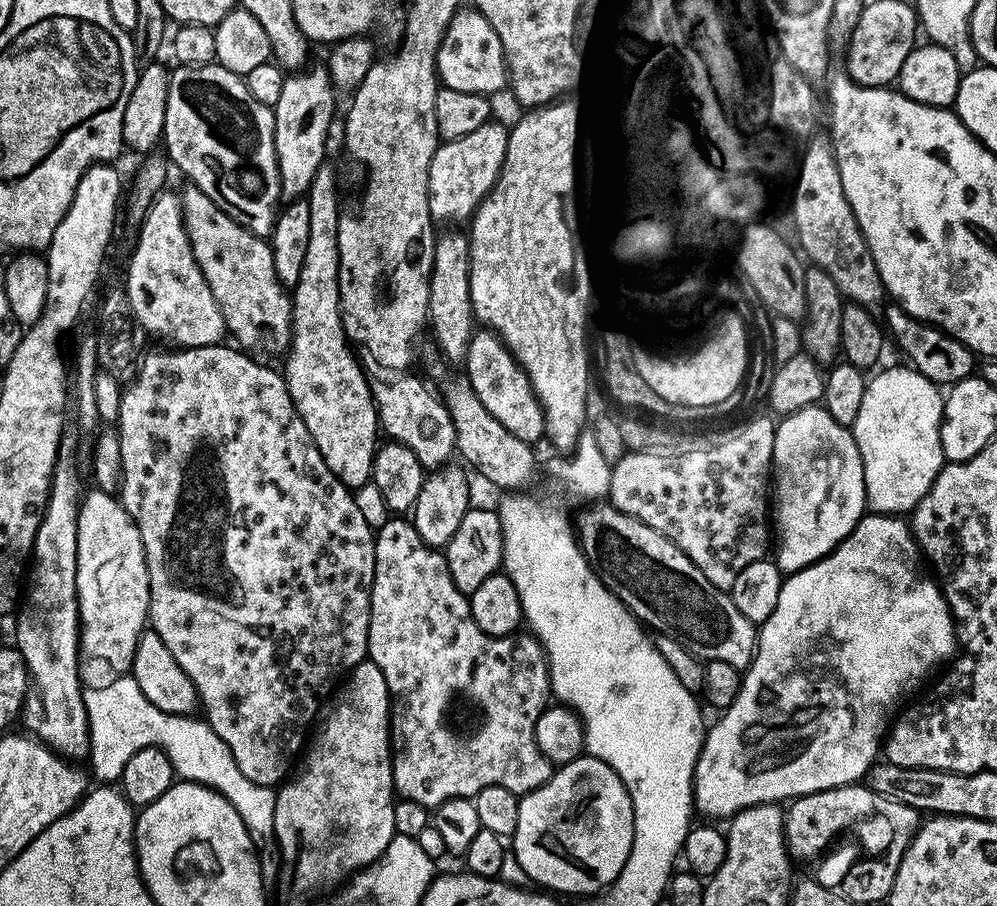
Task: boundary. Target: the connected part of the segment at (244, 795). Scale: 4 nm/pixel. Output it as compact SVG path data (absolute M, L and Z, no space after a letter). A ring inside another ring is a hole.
M120 674L109 684L101 688L84 688L84 705L88 715L88 733L90 746L86 757L92 763L91 775L97 776L100 782L119 781L124 764L134 758L134 754L143 748L162 748L170 758L177 777L184 782L195 782L212 788L238 810L238 818L246 826L252 844L258 849L260 857L260 874L265 881L277 879L281 861L278 859L276 836L274 830L274 806L276 792L261 784L250 782L242 770L238 770L238 762L234 762L234 754L230 754L230 746L214 734L207 720L195 715L175 716L158 710L142 694L138 682L130 674Z

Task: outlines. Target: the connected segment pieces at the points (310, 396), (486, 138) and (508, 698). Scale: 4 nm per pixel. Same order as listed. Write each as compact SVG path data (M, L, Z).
M321 166L306 193L310 238L306 241L302 274L291 293L292 343L282 375L288 382L288 393L302 422L306 422L306 430L310 430L314 446L318 446L318 454L322 454L326 466L330 466L348 489L357 490L372 479L378 447L378 417L369 377L364 377L359 362L352 357L353 349L344 335L340 317L338 222L342 207L336 197L335 180L328 166Z
M489 122L470 130L457 140L445 140L430 158L428 167L428 212L433 221L467 221L477 205L487 196L500 172L504 151L508 145L508 132L500 124Z
M389 518L385 524L375 529L374 546L374 582L370 594L370 630L368 631L367 659L373 660L386 678L390 697L390 747L392 749L392 787L403 799L418 802L429 810L435 810L442 802L450 798L467 796L475 798L486 786L506 786L506 790L517 794L533 792L552 777L554 766L538 750L534 738L534 726L543 714L550 700L550 681L548 678L548 658L540 647L539 640L531 634L513 634L511 636L491 636L486 634L474 622L468 605L468 596L454 586L450 578L448 563L443 551L424 544L418 530L408 518Z

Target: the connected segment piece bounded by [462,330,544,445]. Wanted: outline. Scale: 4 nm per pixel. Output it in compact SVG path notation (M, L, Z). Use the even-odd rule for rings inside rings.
M488 330L473 331L468 352L462 361L463 367L468 367L466 379L472 385L474 394L490 410L514 438L522 438L527 444L535 445L536 439L544 436L544 411L530 386L528 376L521 370L520 364L513 358L512 353L501 342L499 336Z

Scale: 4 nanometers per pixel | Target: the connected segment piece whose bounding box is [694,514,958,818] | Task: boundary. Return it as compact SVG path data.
M865 514L860 517L856 529L829 556L824 556L800 572L791 573L783 581L777 608L767 621L759 625L756 657L743 673L734 702L717 715L720 717L717 718L716 725L713 728L711 725L704 737L704 748L696 763L694 781L694 808L699 815L701 812L704 816L731 818L746 807L788 802L798 796L830 790L843 784L855 784L867 777L872 765L877 763L881 755L882 741L890 727L890 721L897 709L905 703L903 700L911 692L918 691L923 686L924 679L943 660L951 661L958 652L956 623L952 621L952 611L948 608L944 593L940 591L939 583L931 575L923 576L916 569L916 563L921 563L921 560L922 553L916 545L916 538L912 535L907 519L896 514Z

